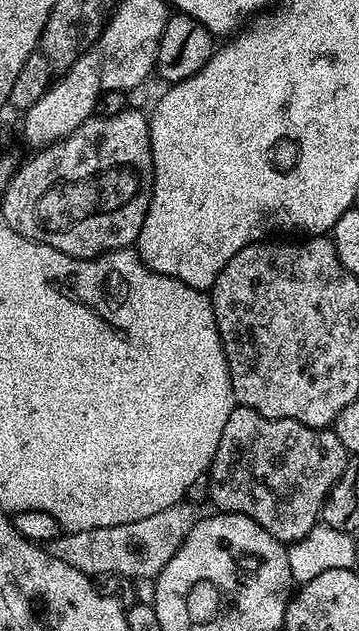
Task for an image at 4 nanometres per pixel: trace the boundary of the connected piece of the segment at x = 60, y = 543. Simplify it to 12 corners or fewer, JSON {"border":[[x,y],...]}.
{"border":[[182,501],[145,520],[60,533],[47,553],[88,576],[154,578],[195,527]]}

